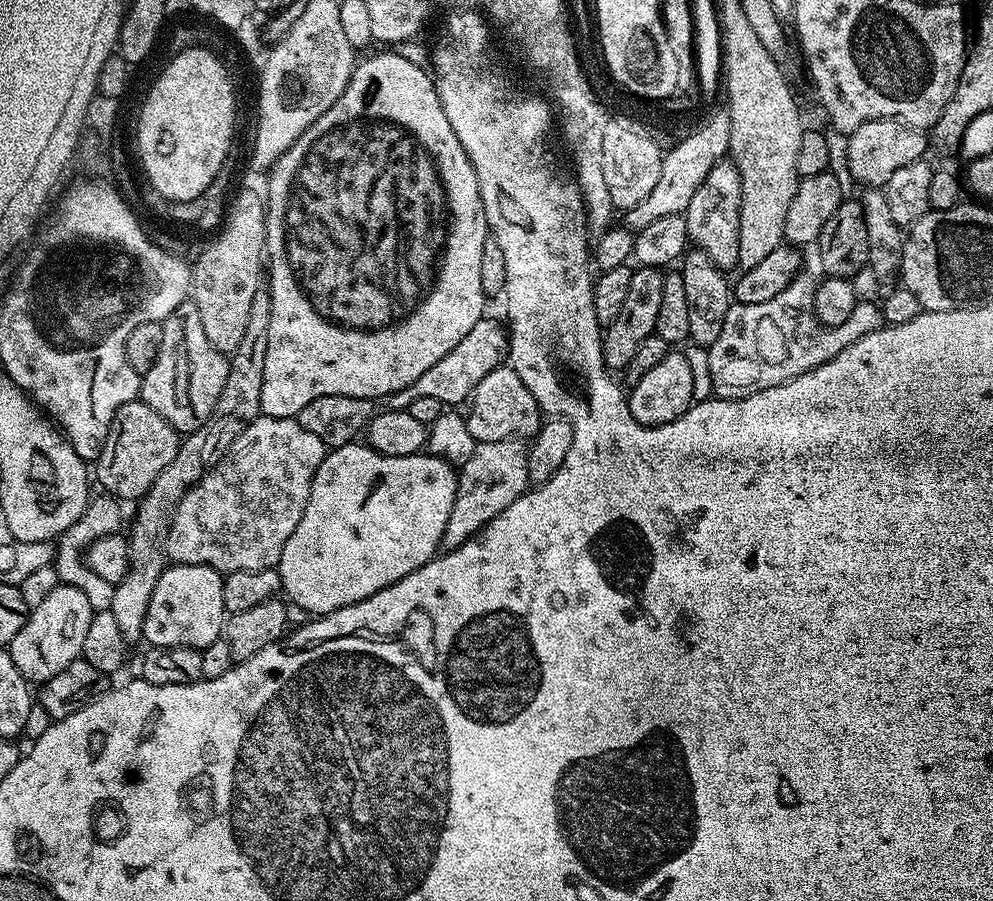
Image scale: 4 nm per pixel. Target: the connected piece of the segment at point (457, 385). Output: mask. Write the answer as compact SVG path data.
M491 318L474 322L473 328L463 336L458 346L454 346L454 350L450 350L450 354L446 354L446 358L434 362L434 366L430 366L430 370L426 370L426 374L422 374L418 382L398 390L390 397L391 407L396 410L407 409L408 403L414 398L438 398L438 402L445 406L463 405L471 397L478 382L482 382L482 378L490 374L490 370L501 367L507 355L508 333L505 325Z

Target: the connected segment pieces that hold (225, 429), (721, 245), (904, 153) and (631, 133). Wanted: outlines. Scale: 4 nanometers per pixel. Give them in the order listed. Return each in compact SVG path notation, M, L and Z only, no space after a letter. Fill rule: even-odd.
M261 286L254 294L254 299L250 304L249 321L246 322L245 333L235 350L229 355L229 364L227 372L227 380L222 388L222 393L218 396L218 402L211 411L210 418L203 423L193 433L187 433L180 443L179 450L175 454L170 465L155 479L154 486L150 488L143 500L140 502L140 513L137 514L132 532L128 534L129 541L129 568L126 576L116 584L114 599L109 608L109 612L117 621L118 627L121 629L122 636L129 644L143 639L146 609L150 604L150 596L157 586L158 578L161 577L166 567L166 553L161 546L163 539L167 533L170 523L170 511L175 504L180 501L180 497L188 488L192 488L198 481L202 479L209 468L216 465L224 456L226 450L238 438L242 430L249 425L250 422L256 420L261 415L261 394L262 394L262 373L266 364L266 349L269 342L270 330L270 298L267 287Z
M722 158L706 174L702 186L690 206L682 213L688 238L693 249L707 254L710 262L721 270L735 269L738 265L738 218L740 217L740 175L731 159Z
M871 120L862 122L858 130L848 135L847 168L853 181L860 186L887 186L894 173L902 170L902 166L910 166L910 162L925 159L924 151L928 148L928 140L923 131L905 124L902 120Z
M609 118L606 130L602 130L602 178L606 182L606 190L612 199L612 207L616 210L627 210L638 206L654 186L658 186L658 174L662 174L662 148L656 145L656 140L640 124L631 124L628 120Z

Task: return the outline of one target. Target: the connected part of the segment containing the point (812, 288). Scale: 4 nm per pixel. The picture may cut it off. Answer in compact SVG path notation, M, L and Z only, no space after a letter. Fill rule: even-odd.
M801 274L794 277L782 294L770 298L770 302L733 303L729 307L718 342L706 352L708 380L719 399L741 400L798 378L830 362L830 358L842 354L858 338L866 338L866 334L885 327L884 313L876 302L857 303L850 318L840 326L827 328L820 324L812 309L817 285L816 280Z

